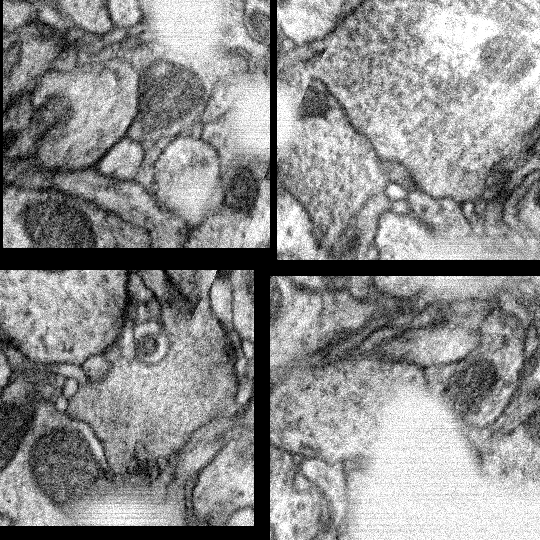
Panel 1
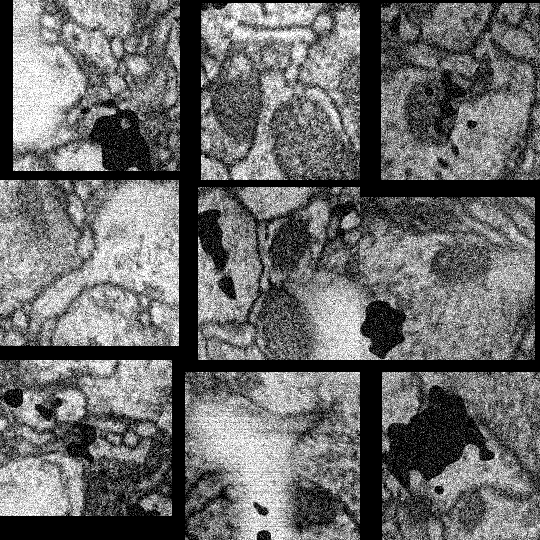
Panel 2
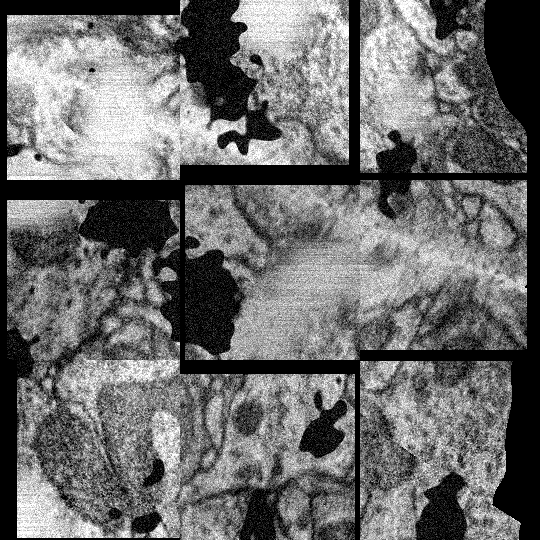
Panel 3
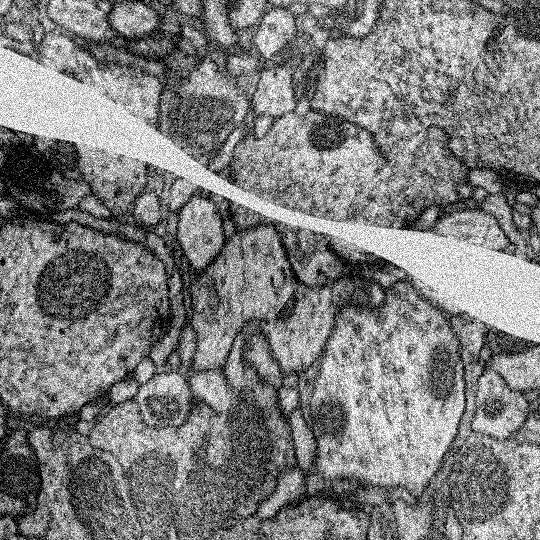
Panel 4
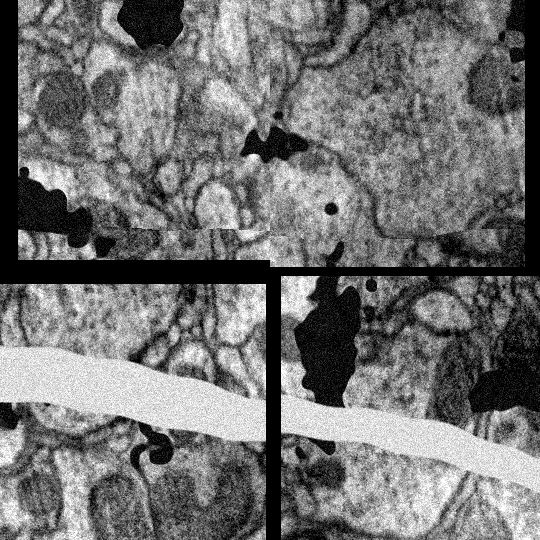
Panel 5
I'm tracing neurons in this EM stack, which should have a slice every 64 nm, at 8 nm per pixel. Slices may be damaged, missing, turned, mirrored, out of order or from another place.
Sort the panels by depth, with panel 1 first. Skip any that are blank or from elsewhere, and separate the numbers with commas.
1, 2, 3, 4, 5

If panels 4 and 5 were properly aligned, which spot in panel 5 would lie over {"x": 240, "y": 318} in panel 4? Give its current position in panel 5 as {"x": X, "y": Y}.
{"x": 259, "y": 316}

